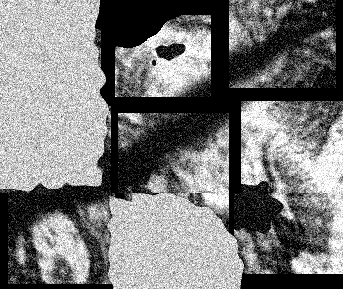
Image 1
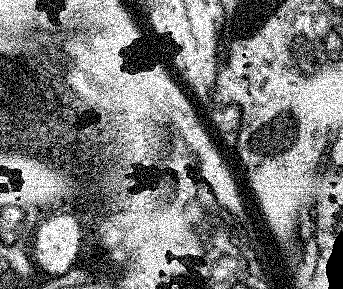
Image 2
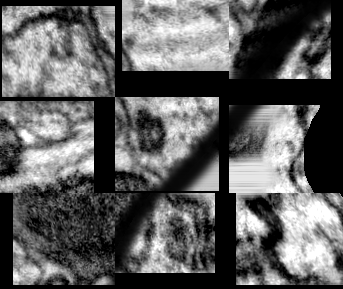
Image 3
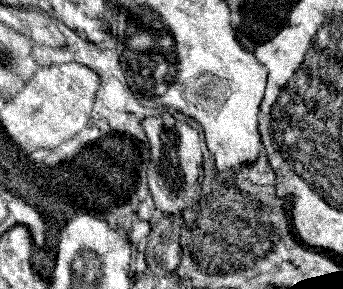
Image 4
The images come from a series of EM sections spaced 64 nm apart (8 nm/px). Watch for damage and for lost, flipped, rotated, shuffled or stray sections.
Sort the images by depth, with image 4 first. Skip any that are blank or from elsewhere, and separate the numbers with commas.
4, 1, 3, 2

